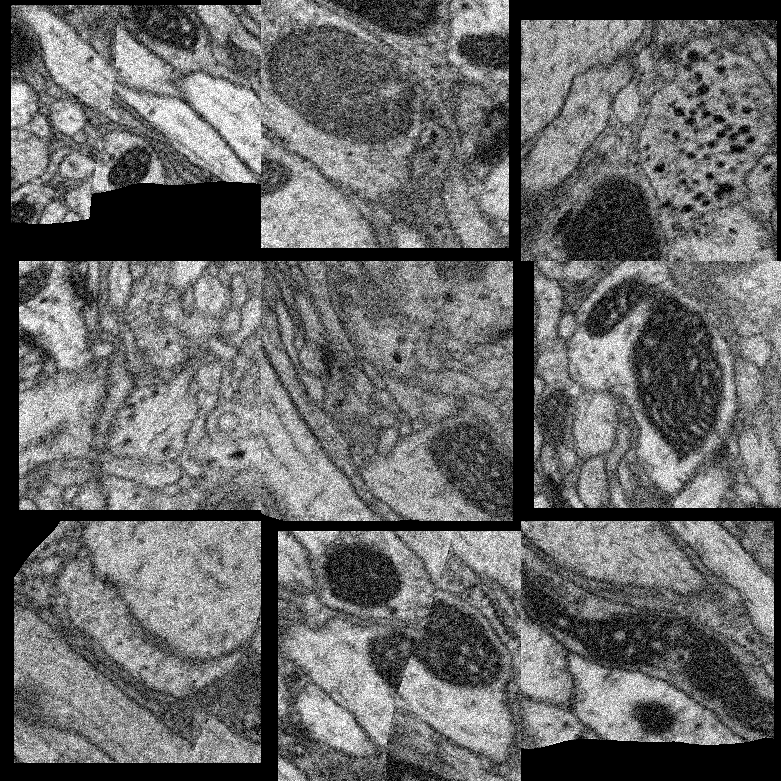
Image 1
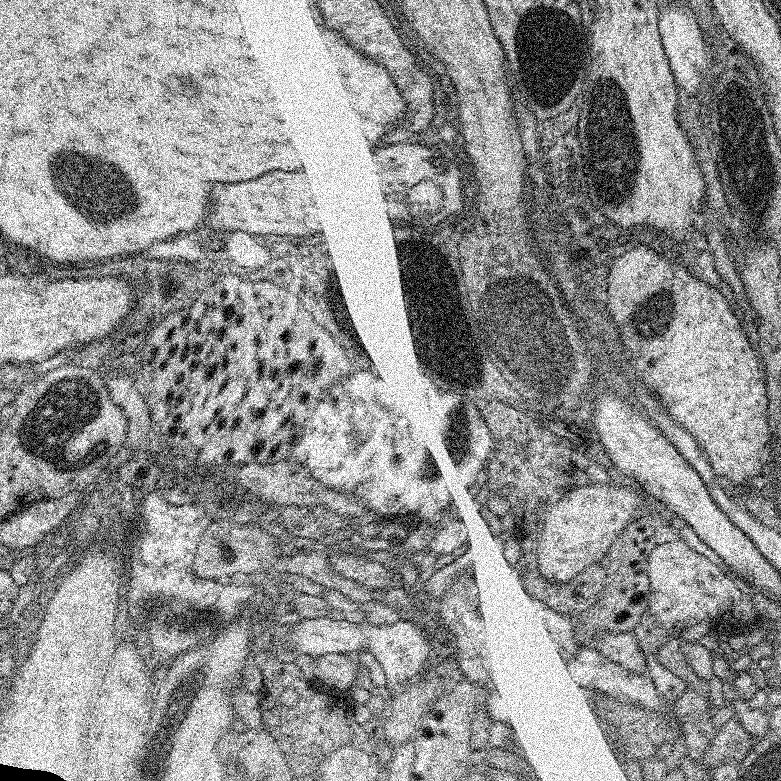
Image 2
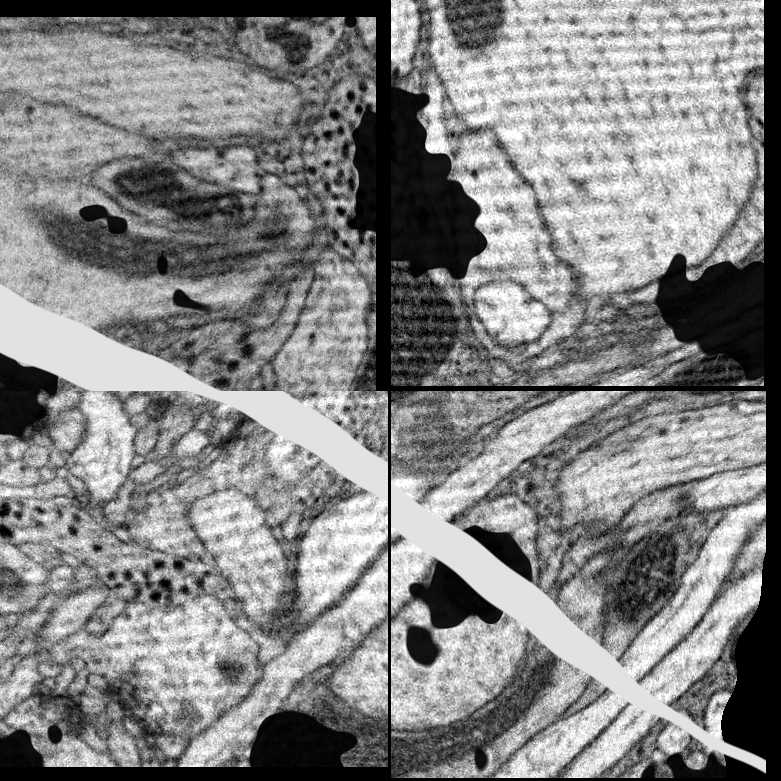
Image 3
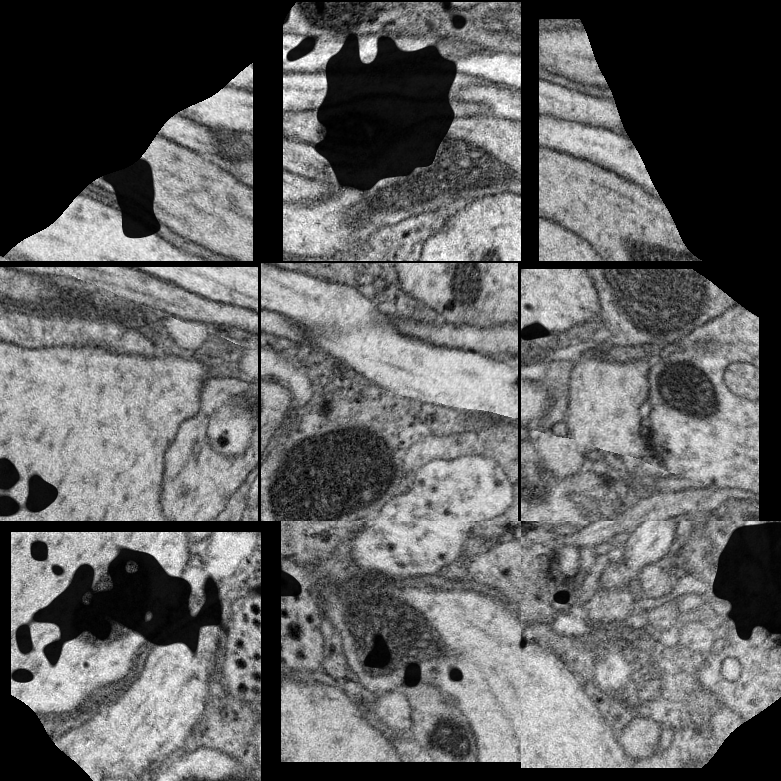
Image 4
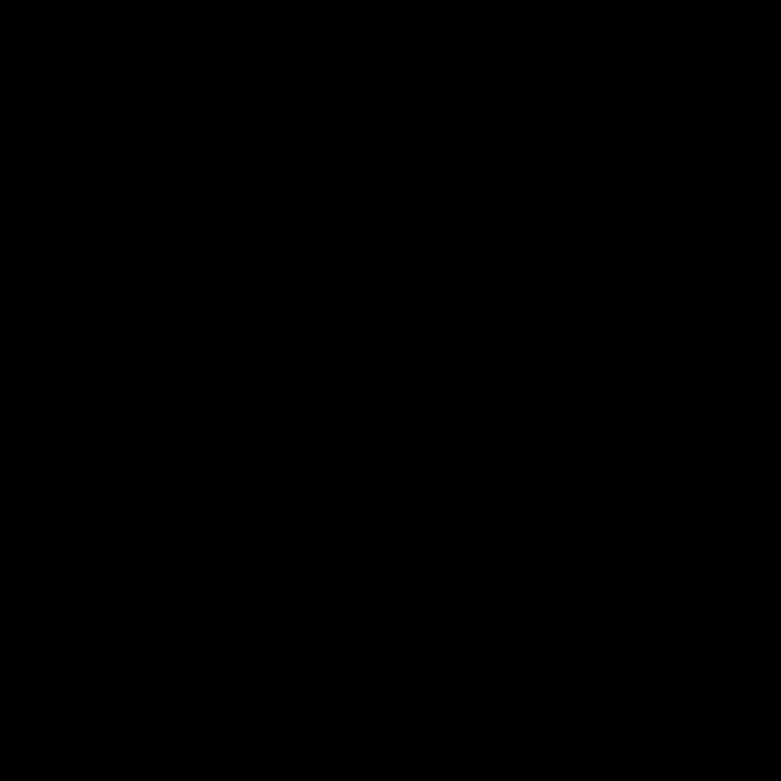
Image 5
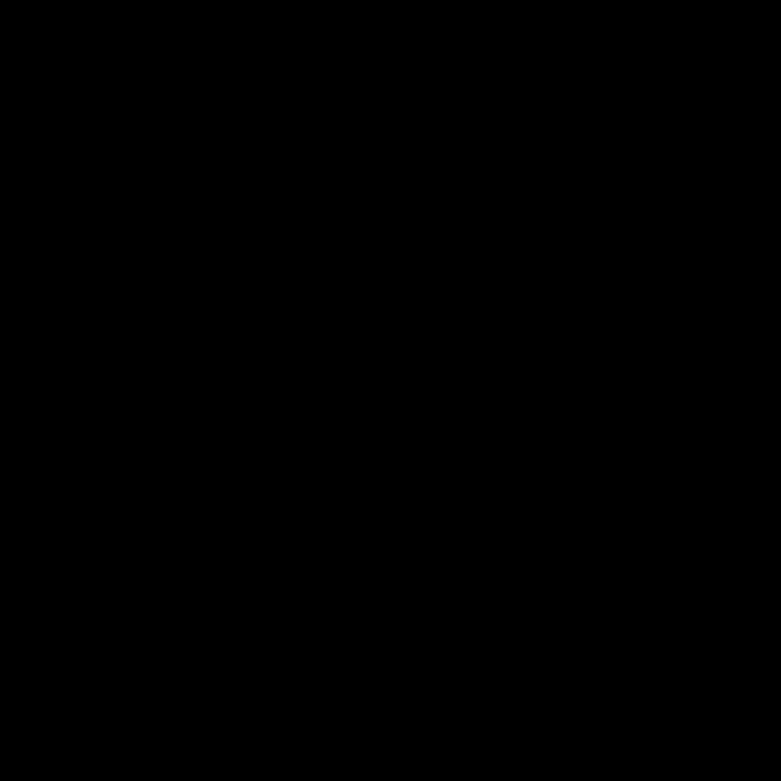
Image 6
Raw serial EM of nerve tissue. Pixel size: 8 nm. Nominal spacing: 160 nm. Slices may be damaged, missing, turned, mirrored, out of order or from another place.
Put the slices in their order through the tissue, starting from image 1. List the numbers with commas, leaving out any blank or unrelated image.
1, 2, 3, 4

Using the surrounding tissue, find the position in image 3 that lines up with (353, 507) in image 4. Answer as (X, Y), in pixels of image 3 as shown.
(371, 357)

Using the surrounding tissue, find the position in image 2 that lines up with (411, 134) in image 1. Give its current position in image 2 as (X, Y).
(562, 419)

